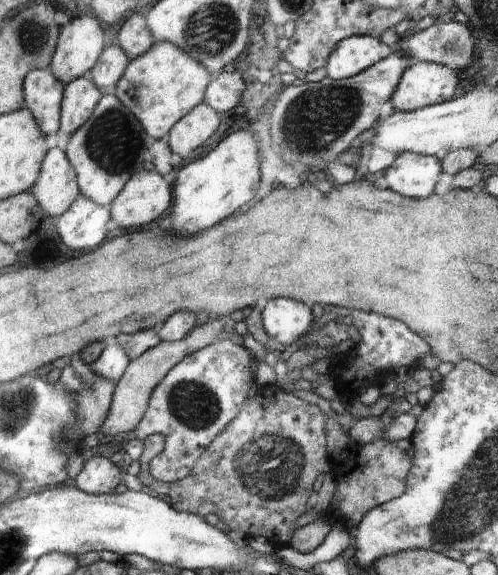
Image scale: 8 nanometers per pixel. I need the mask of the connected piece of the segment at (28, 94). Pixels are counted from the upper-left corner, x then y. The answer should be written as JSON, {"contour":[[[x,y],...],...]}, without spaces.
{"contour":[[[34,69],[26,76],[24,93],[27,108],[38,120],[41,131],[51,135],[59,130],[62,80],[50,69]]]}

